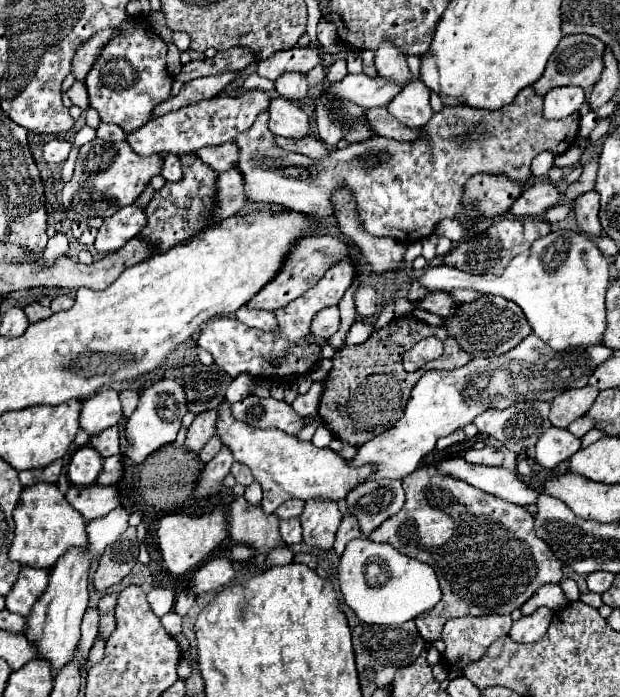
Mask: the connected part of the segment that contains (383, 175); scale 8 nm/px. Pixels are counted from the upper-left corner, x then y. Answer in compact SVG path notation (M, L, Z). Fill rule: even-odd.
M529 85L519 91L515 101L497 111L445 105L419 129L415 141L393 141L375 135L345 149L335 149L323 161L311 161L275 145L273 133L267 129L269 115L265 111L251 129L235 139L241 149L237 167L243 173L249 201L279 203L323 219L335 213L331 197L343 185L343 189L351 189L357 217L367 233L411 243L429 237L441 219L455 217L467 177L475 173L507 173L517 181L529 181L529 165L535 155L545 149L559 155L575 145L579 117L579 113L571 113L559 121L543 121L539 95Z

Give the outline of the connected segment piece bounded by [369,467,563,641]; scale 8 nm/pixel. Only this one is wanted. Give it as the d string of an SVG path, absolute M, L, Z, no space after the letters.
M419 467L415 473L403 479L403 489L407 495L403 509L379 525L379 529L375 529L369 539L389 543L399 553L419 559L435 569L443 597L435 609L415 617L415 625L425 641L439 639L445 621L451 617L507 615L513 609L519 609L541 585L561 581L561 563L555 559L547 543L535 535L533 515L523 507L483 493L459 479L443 477L435 471L435 467Z

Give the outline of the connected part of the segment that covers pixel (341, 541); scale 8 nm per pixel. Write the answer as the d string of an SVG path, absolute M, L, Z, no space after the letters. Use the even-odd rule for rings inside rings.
M345 515L341 525L339 525L339 531L337 531L337 539L335 539L335 553L341 555L345 545L355 539L355 537L361 537L361 529L359 529L359 521L353 517L353 515Z

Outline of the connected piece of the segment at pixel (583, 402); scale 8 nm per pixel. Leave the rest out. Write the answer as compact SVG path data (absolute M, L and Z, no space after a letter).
M591 385L581 387L581 389L569 389L561 395L557 395L551 401L551 413L549 413L551 425L565 429L569 423L583 417L591 409L597 395L599 395L599 391Z

